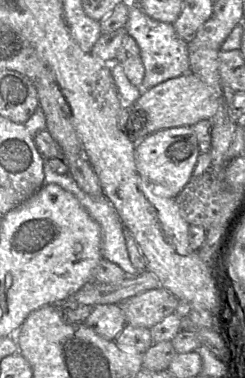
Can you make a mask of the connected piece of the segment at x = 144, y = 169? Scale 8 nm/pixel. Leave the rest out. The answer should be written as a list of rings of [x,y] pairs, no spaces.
[[[190,126],[166,128],[144,137],[136,143],[135,162],[139,174],[153,184],[158,195],[176,197],[193,177],[200,148]]]

